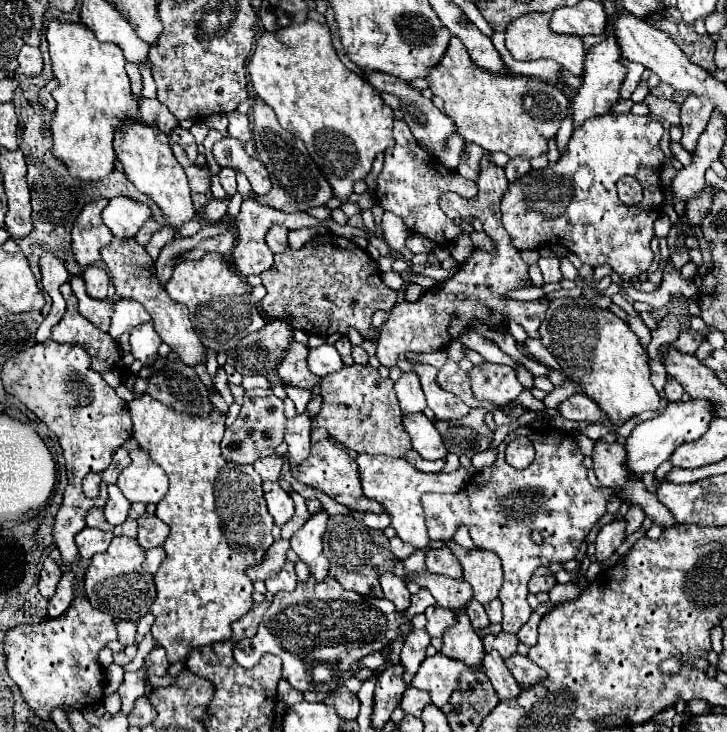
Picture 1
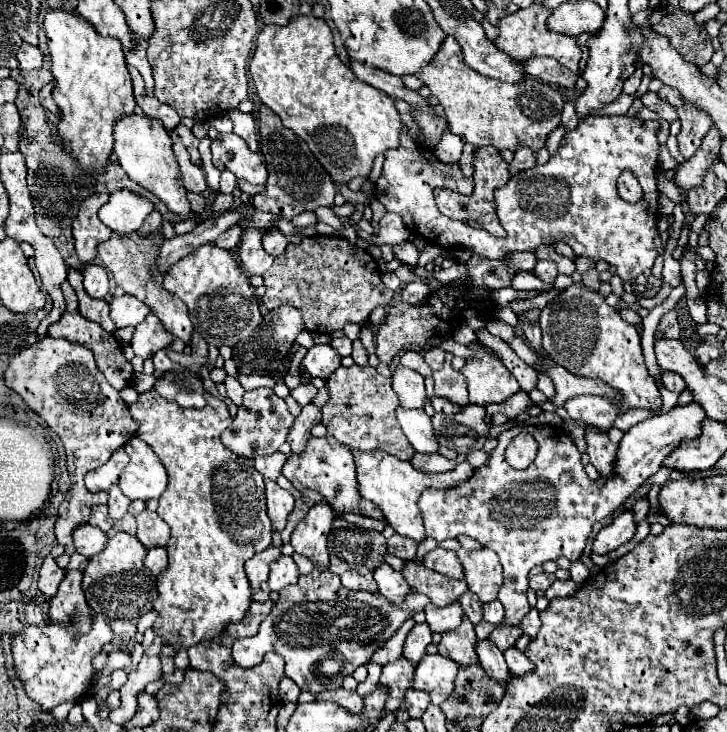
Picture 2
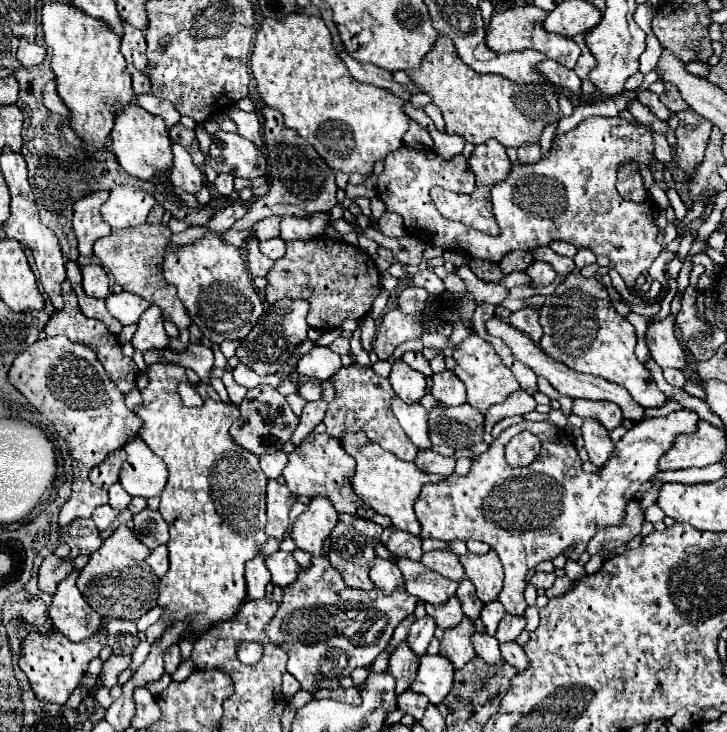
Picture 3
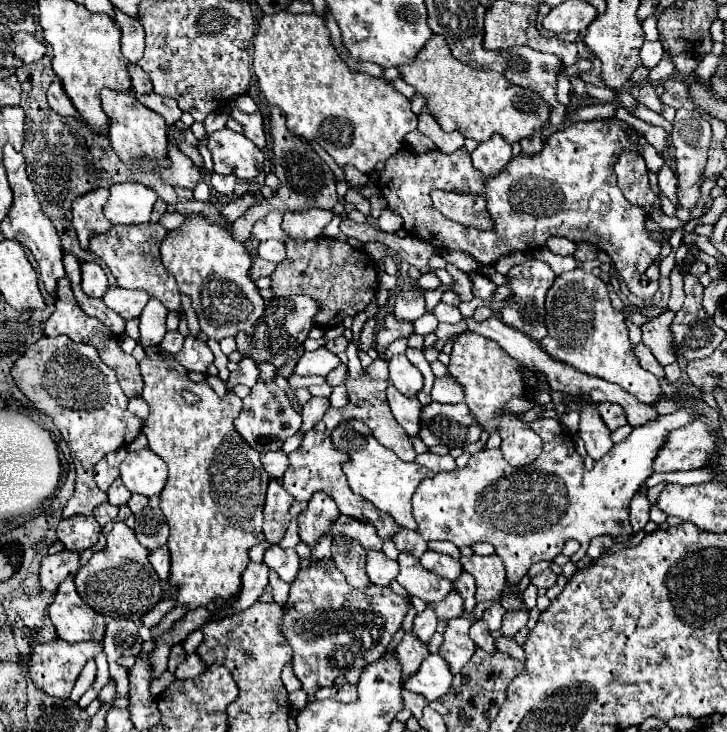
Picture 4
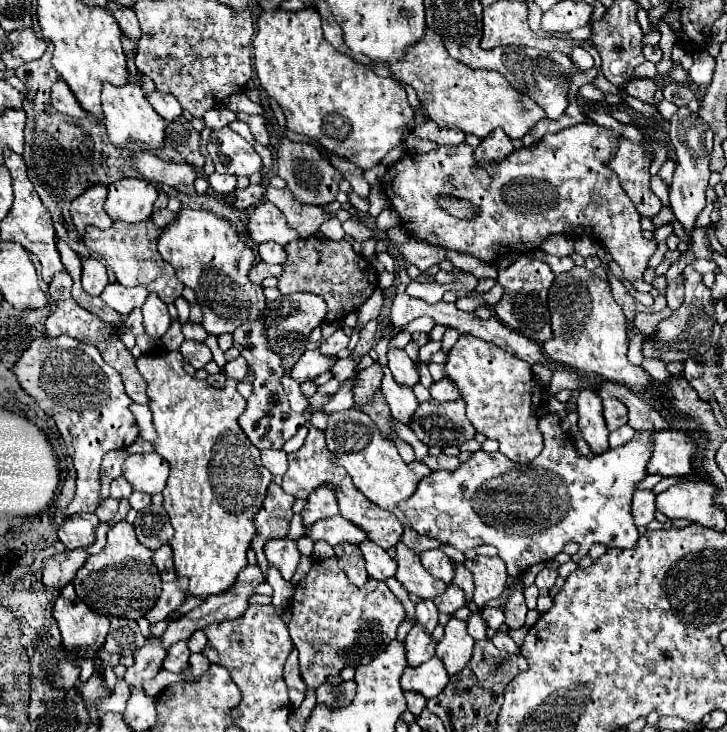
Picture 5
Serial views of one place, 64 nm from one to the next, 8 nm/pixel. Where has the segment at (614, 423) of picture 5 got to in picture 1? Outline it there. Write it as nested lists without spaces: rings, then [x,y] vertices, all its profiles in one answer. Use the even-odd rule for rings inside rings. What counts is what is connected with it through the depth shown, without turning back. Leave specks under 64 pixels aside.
[[[572,394],[566,398],[558,408],[558,414],[572,420],[572,422],[596,422],[596,420],[606,420],[602,410],[586,396],[586,394]]]

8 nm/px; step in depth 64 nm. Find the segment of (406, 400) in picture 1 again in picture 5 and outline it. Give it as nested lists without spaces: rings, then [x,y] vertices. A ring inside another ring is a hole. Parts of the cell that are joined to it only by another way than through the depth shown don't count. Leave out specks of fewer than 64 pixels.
[[[396,348],[388,350],[388,368],[400,386],[412,388],[420,382],[420,374],[404,350],[396,350]]]

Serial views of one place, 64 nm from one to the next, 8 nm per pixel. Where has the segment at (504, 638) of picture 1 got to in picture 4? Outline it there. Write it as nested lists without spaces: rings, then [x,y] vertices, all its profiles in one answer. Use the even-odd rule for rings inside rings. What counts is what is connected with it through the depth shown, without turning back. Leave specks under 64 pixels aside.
[[[522,606],[520,610],[510,610],[504,614],[504,620],[502,620],[502,628],[500,628],[500,634],[506,636],[506,638],[514,638],[514,634],[518,630],[522,630],[528,622],[528,610],[526,606]]]

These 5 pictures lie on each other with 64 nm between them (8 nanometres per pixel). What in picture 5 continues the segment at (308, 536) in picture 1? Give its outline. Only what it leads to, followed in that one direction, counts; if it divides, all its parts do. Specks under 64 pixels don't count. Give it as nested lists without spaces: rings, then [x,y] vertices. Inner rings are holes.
[[[320,486],[316,488],[308,500],[306,500],[306,506],[304,510],[300,512],[302,516],[302,524],[304,528],[308,530],[312,524],[316,524],[318,520],[324,520],[324,518],[332,518],[338,514],[338,502],[334,498],[334,490],[332,486]]]

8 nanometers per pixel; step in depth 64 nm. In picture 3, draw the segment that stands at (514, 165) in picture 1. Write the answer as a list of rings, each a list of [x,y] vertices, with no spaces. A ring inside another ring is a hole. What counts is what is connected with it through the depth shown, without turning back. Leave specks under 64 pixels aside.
[[[528,144],[518,150],[518,164],[536,164],[538,160],[540,160],[540,150],[536,144]]]

